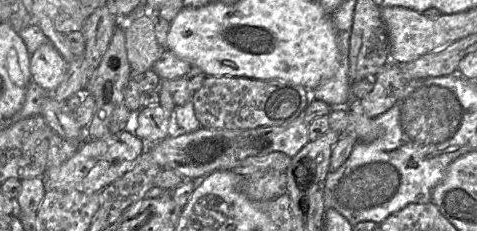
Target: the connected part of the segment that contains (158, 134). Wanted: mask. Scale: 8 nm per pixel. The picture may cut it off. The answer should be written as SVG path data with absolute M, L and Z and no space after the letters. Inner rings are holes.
M151 105L137 112L132 111L131 121L125 130L135 134L144 143L151 144L168 136L169 121L169 112L161 105Z

